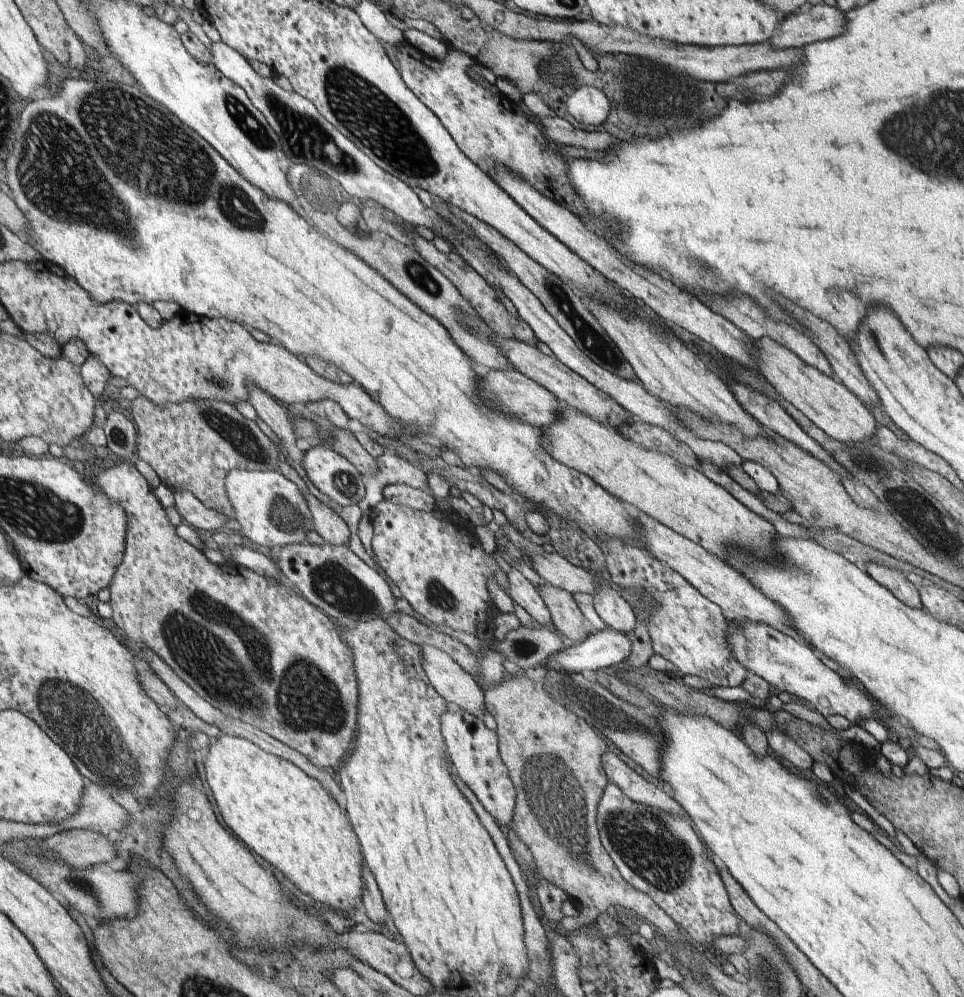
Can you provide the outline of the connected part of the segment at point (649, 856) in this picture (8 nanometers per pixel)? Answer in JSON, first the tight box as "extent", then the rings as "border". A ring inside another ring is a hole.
{"extent":[595,782,743,957],"border":[[[609,782],[599,800],[595,821],[601,843],[621,877],[636,890],[652,898],[695,945],[718,957],[712,940],[718,936],[738,935],[743,919],[731,905],[719,868],[711,859],[712,853],[703,845],[690,818],[687,815],[679,817],[665,810],[631,801],[616,784]]]}

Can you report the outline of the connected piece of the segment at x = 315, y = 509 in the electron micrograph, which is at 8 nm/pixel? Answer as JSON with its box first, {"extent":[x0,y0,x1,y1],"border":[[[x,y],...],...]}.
{"extent":[300,490,350,546],"border":[[[300,490],[306,499],[308,509],[312,514],[315,531],[325,540],[336,546],[347,546],[350,544],[350,530],[346,522],[333,509],[324,505],[310,492]]]}

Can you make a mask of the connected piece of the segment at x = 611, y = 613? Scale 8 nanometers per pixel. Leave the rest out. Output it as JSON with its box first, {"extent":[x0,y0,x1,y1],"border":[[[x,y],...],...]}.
{"extent":[593,585,635,634],"border":[[[604,585],[593,597],[596,612],[608,626],[626,634],[633,632],[635,612],[616,587]]]}

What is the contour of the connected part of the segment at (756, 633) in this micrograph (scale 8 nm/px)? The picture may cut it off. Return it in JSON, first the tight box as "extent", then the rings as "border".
{"extent":[727,619,875,724],"border":[[[737,619],[727,623],[727,643],[732,656],[750,673],[768,682],[773,692],[788,691],[812,703],[822,716],[840,714],[852,724],[871,719],[875,708],[872,702],[834,670],[825,666],[810,645],[798,642],[766,623]]]}

